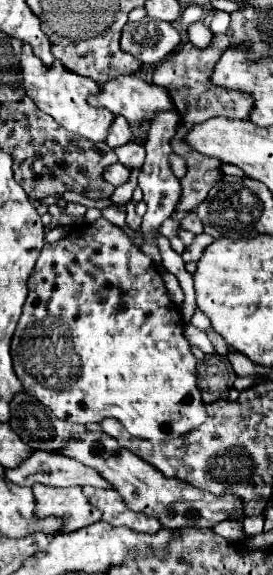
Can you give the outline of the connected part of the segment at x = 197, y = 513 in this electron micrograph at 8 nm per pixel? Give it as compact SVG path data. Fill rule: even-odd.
M88 432L72 438L62 454L76 458L78 462L96 468L114 490L120 492L126 506L134 512L144 512L150 516L156 516L162 526L174 530L182 526L198 526L198 528L214 528L218 522L224 520L242 520L242 500L234 498L234 494L222 494L214 496L206 490L198 490L190 486L188 482L182 482L178 478L166 478L160 470L154 470L148 462L142 462L136 454L130 454L130 450L120 448L120 444L110 438L106 432Z

